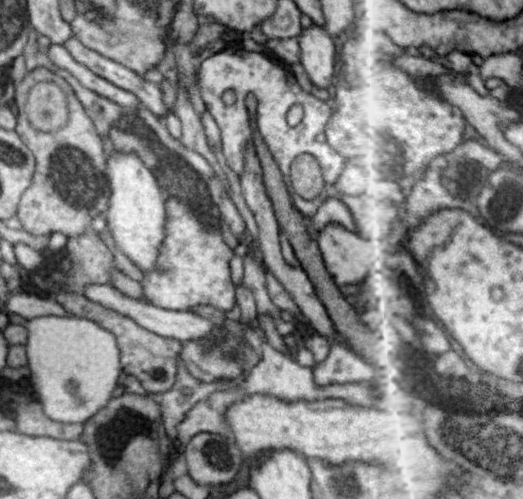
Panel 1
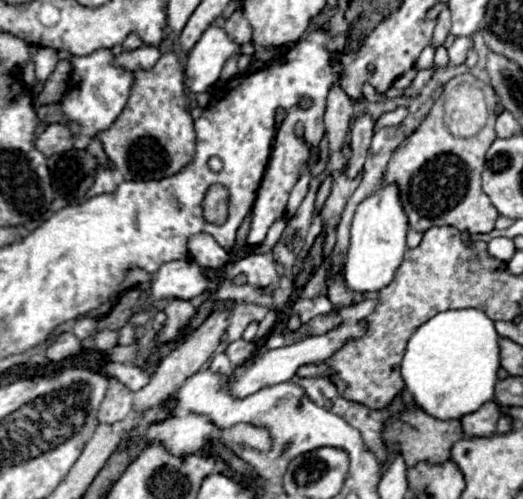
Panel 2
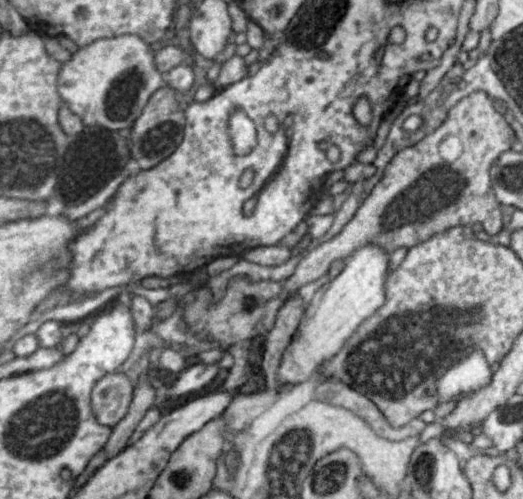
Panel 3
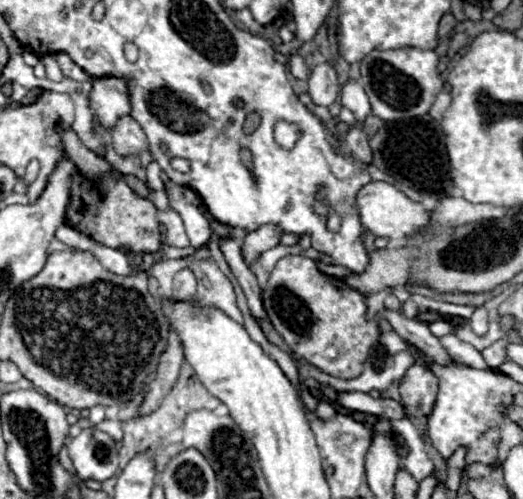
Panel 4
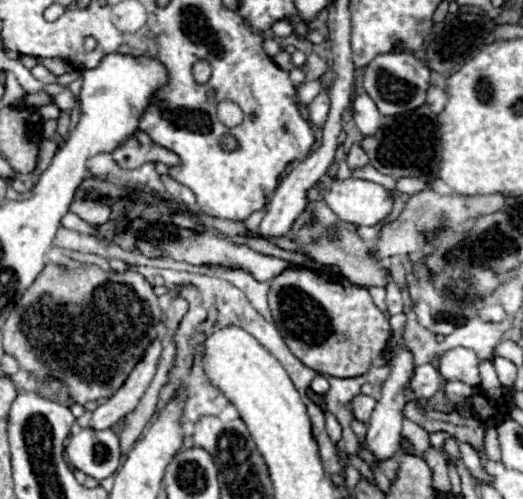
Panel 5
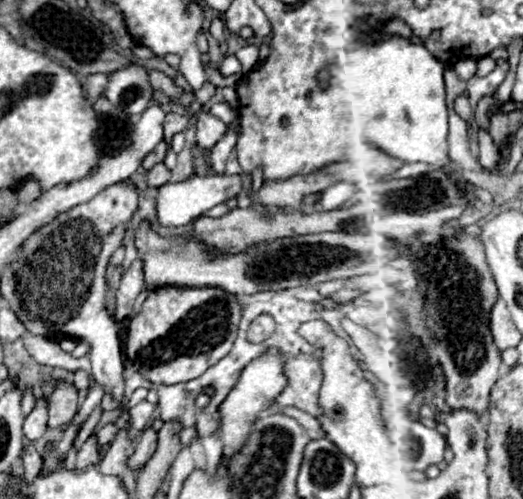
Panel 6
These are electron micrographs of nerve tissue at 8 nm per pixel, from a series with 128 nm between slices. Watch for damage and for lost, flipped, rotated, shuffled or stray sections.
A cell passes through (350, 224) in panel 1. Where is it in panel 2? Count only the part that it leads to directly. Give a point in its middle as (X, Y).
(206, 253)

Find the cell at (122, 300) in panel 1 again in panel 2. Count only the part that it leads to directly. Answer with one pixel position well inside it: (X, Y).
(276, 366)

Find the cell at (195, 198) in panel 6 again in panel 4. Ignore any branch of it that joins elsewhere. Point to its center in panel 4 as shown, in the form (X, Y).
(381, 208)

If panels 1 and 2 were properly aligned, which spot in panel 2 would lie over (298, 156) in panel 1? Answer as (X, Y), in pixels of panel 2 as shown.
(225, 180)

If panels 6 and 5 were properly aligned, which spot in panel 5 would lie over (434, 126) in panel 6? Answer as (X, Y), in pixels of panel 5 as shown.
(87, 127)

